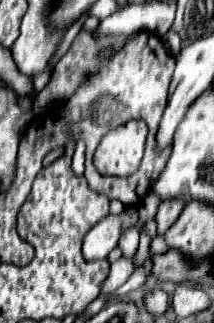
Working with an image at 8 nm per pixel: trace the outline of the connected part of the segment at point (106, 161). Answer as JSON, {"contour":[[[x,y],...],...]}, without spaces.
{"contour":[[[128,120],[104,134],[94,154],[94,166],[98,172],[112,176],[134,174],[144,154],[146,134],[146,124],[138,120]]]}

